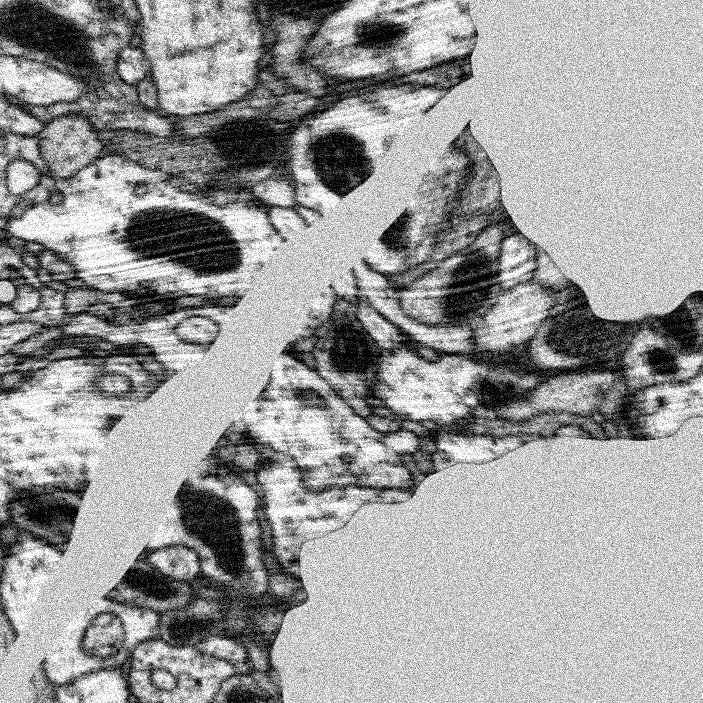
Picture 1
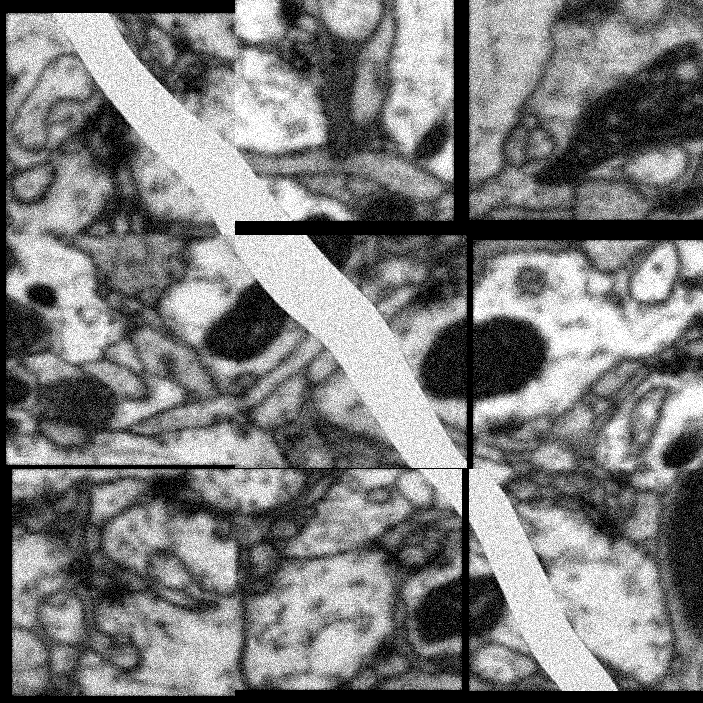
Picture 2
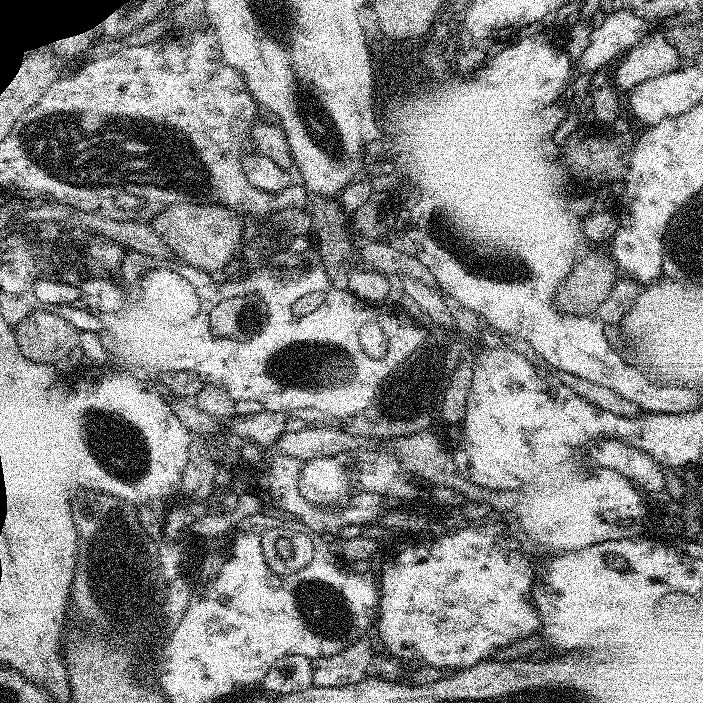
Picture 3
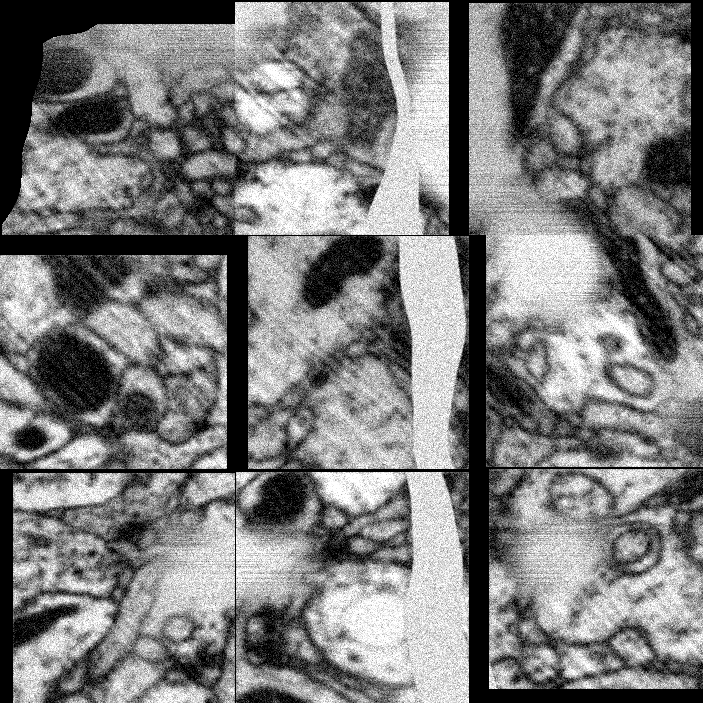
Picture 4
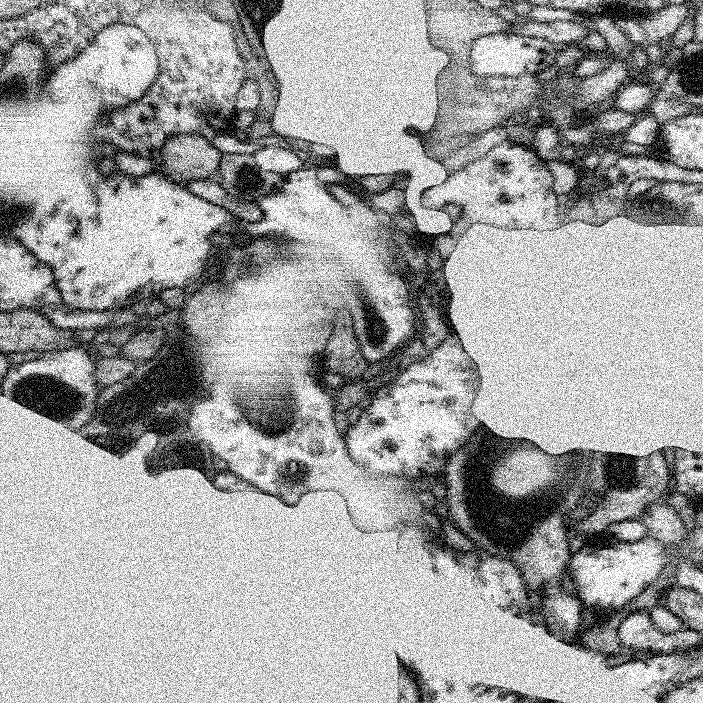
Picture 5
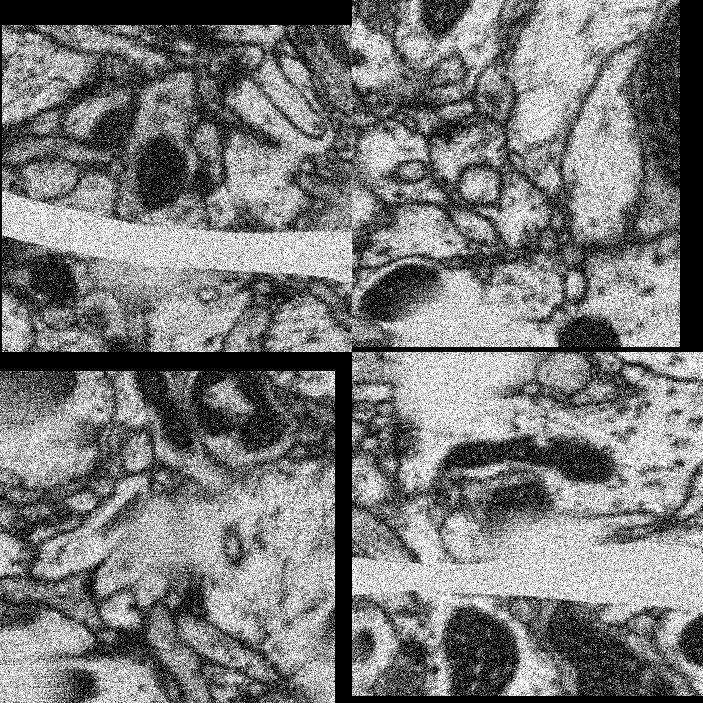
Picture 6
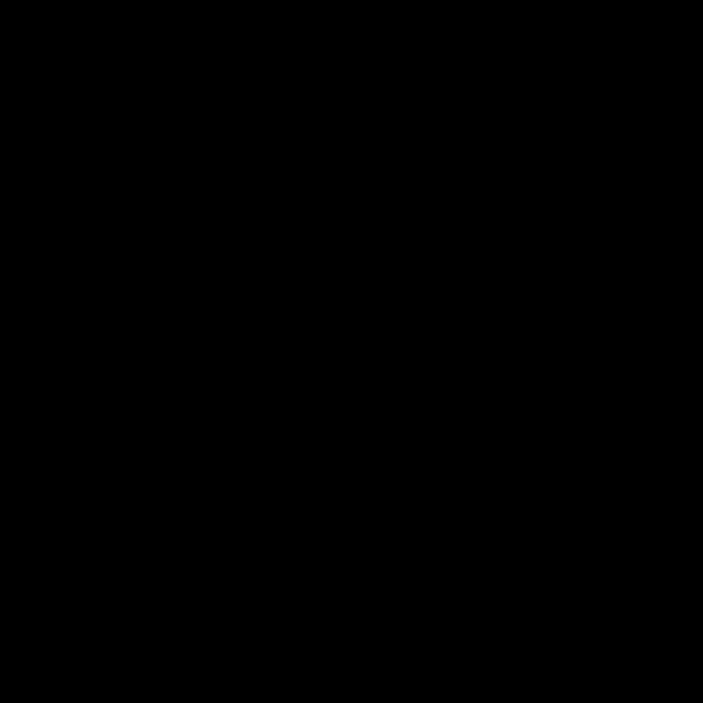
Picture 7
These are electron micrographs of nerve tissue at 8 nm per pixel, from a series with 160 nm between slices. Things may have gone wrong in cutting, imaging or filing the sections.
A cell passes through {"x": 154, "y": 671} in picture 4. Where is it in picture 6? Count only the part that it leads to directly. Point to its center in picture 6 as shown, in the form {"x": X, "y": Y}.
{"x": 153, "y": 587}

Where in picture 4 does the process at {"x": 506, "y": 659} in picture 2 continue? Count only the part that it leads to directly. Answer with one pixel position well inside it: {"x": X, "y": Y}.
{"x": 629, "y": 644}

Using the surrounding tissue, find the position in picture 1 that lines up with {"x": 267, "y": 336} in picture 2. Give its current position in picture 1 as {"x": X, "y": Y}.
{"x": 340, "y": 190}

